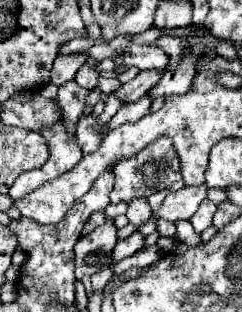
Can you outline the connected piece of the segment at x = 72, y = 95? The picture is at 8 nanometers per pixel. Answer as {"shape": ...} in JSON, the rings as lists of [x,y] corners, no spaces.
{"shape":[[[65,82],[61,88],[59,88],[59,96],[57,96],[57,102],[61,102],[61,108],[63,108],[63,118],[65,118],[65,128],[69,132],[75,134],[77,130],[77,122],[81,118],[81,110],[83,110],[83,102],[85,102],[85,96],[89,94],[89,90],[81,88],[77,82]]]}

